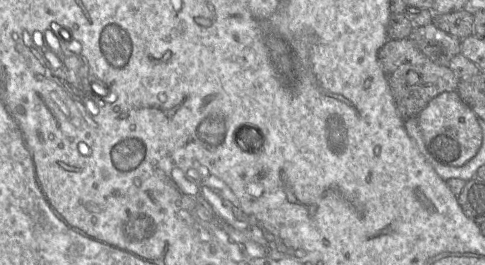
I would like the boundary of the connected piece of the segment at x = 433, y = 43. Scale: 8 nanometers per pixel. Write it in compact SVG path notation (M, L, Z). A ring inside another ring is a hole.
M433 23L414 28L409 39L437 65L448 66L451 59L460 53L461 39L444 32Z

